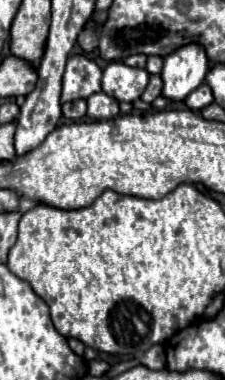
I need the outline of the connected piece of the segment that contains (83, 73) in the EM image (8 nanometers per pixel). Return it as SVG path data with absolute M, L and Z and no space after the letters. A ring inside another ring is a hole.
M74 55L66 63L66 71L62 77L62 101L88 99L94 93L100 93L102 69L86 59L84 55Z

